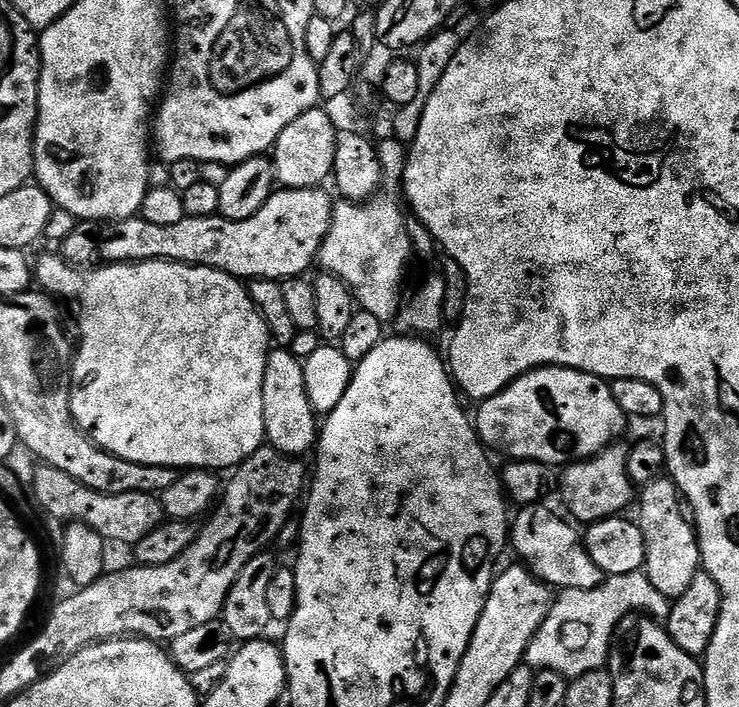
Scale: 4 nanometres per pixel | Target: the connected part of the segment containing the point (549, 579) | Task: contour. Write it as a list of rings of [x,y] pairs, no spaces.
[[[544,504],[523,505],[510,524],[510,544],[537,577],[544,583],[563,590],[596,589],[607,579],[605,573],[590,558],[583,539],[567,519],[562,520]]]

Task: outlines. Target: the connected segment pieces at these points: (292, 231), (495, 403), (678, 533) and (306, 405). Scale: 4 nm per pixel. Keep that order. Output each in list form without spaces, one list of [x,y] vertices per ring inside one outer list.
[[[323,187],[318,188],[285,188],[273,191],[272,197],[266,202],[266,206],[262,206],[262,210],[258,210],[258,214],[254,214],[245,220],[225,220],[223,216],[217,214],[215,216],[207,216],[206,218],[190,218],[185,216],[182,222],[178,222],[178,226],[158,226],[155,222],[146,222],[142,218],[133,218],[130,220],[82,220],[77,223],[74,234],[70,234],[70,238],[66,238],[62,242],[62,255],[69,264],[77,266],[103,266],[105,264],[135,264],[137,260],[173,260],[179,264],[197,264],[203,268],[216,268],[219,272],[225,272],[231,276],[235,276],[244,282],[254,280],[289,280],[291,276],[304,276],[307,268],[312,263],[317,263],[318,257],[321,255],[325,240],[328,239],[328,231],[332,225],[332,210],[334,200],[324,193]]]
[[[555,366],[533,368],[489,400],[483,401],[477,408],[480,409],[476,416],[474,412],[474,427],[485,449],[493,453],[501,452],[513,461],[536,460],[551,466],[567,466],[578,460],[589,460],[591,456],[597,456],[603,448],[617,443],[623,437],[620,435],[623,434],[624,427],[630,424],[629,417],[624,415],[622,406],[618,406],[614,398],[609,381],[582,370]]]
[[[661,478],[643,485],[638,492],[638,508],[639,504],[638,523],[646,546],[642,571],[650,578],[650,582],[654,582],[658,594],[675,602],[679,596],[686,594],[690,582],[694,582],[694,578],[702,570],[700,540],[696,537],[696,529],[693,521],[686,515],[680,489],[670,478]]]
[[[277,347],[275,350],[269,351],[268,361],[266,362],[266,374],[262,378],[262,410],[264,411],[264,434],[267,443],[287,456],[300,458],[305,455],[303,452],[311,453],[318,443],[318,413],[310,406],[310,398],[306,394],[306,378],[304,377],[304,365],[301,357],[299,355],[296,357],[294,353],[295,351],[282,347]]]

